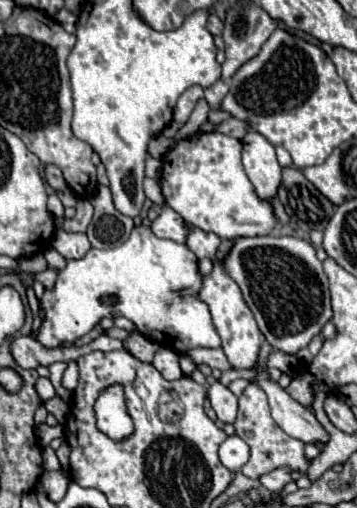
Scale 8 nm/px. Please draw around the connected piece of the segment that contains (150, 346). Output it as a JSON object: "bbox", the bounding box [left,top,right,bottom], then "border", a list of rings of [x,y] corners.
{"bbox":[122,332,160,364],"border":[[[132,332],[128,338],[124,338],[122,340],[122,344],[124,344],[124,348],[134,356],[134,358],[138,358],[140,362],[146,362],[146,364],[150,364],[153,361],[154,353],[160,345],[156,342],[150,342],[146,336],[142,336],[140,332]]]}

